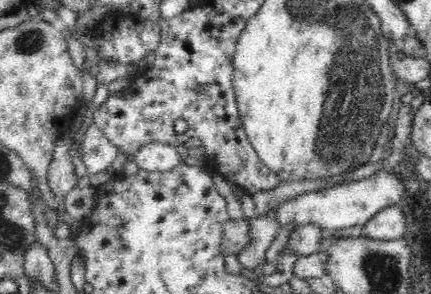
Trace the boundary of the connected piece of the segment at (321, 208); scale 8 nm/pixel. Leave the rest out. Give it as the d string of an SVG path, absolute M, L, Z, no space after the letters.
M381 170L374 175L360 181L347 181L340 185L327 187L315 192L305 192L302 195L287 199L277 208L267 212L267 215L275 217L282 227L288 224L305 226L316 224L324 230L339 230L351 228L351 226L365 227L365 224L383 208L395 206L403 200L405 184L397 178L394 172Z

